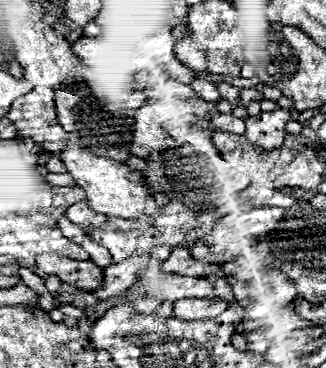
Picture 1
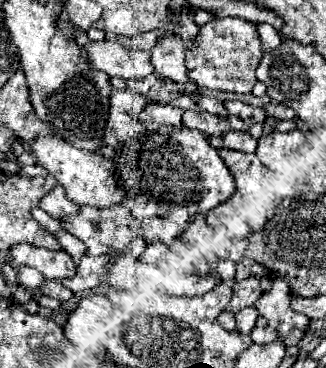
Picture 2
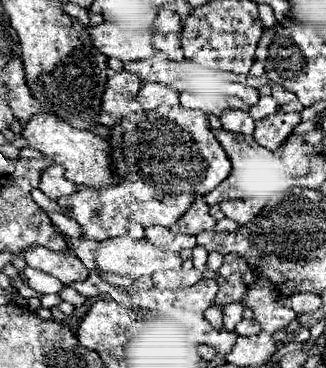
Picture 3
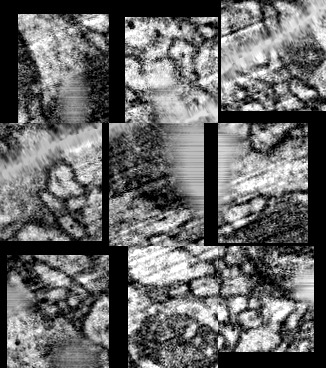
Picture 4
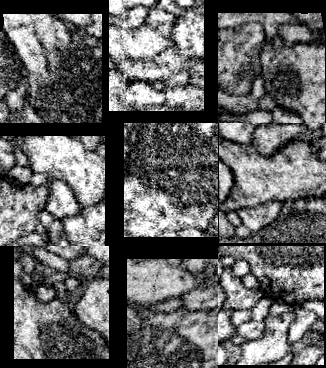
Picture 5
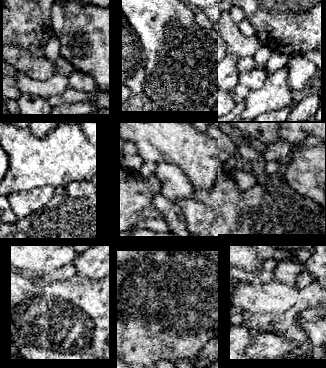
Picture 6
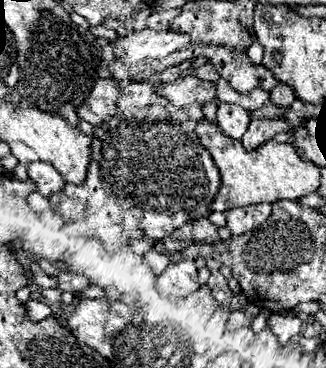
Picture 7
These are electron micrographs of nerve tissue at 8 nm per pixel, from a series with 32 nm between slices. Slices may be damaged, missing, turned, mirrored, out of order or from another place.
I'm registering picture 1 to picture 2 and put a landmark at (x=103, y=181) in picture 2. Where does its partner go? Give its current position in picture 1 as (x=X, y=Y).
(x=127, y=189)

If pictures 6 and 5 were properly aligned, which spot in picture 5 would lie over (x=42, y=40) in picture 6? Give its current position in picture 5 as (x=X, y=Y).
(x=248, y=74)

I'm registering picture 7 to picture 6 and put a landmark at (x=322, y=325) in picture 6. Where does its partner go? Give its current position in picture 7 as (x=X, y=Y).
(x=187, y=88)

